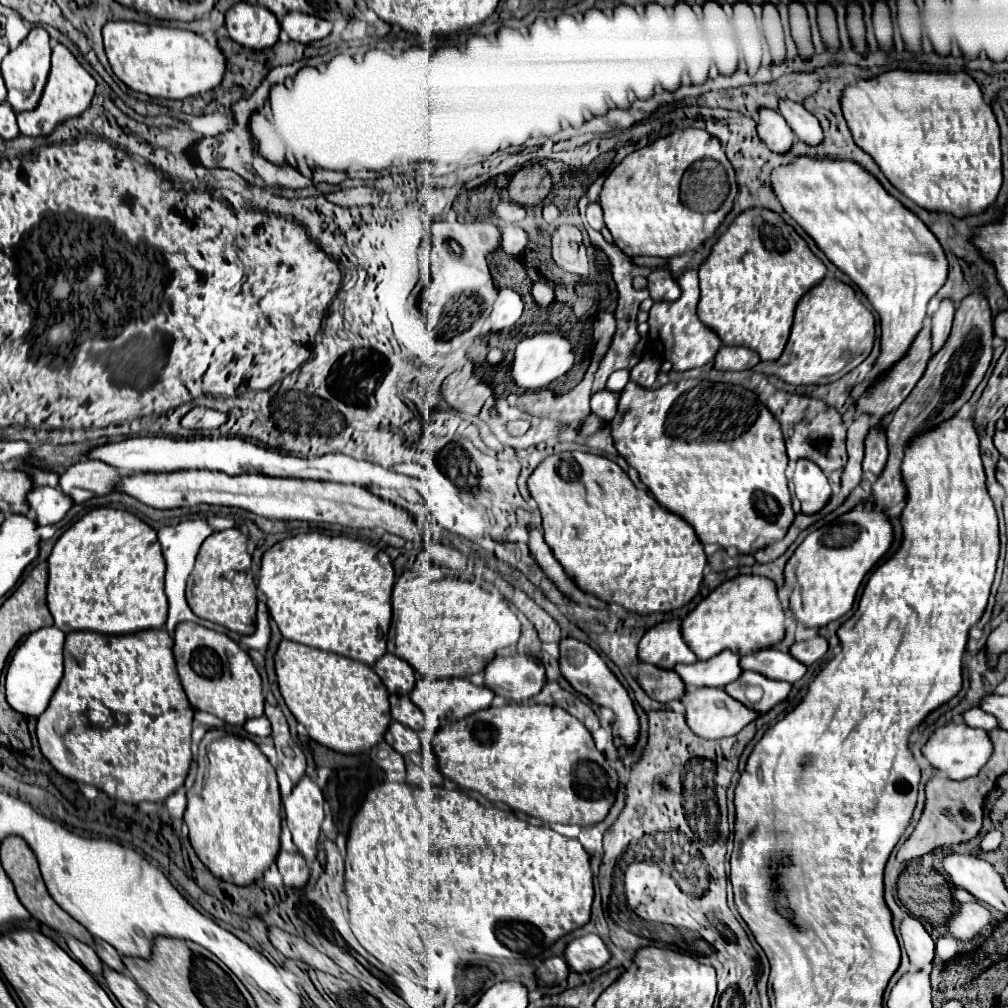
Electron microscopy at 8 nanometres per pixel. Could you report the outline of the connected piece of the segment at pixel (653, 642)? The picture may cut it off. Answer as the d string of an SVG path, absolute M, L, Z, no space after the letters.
M672 618L652 626L640 640L638 658L666 670L676 662L694 664L698 660L682 638L682 618Z

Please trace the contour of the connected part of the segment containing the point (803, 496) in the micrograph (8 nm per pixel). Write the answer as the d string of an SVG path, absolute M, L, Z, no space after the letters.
M796 460L792 482L796 486L796 498L800 500L804 514L816 514L832 496L828 478L812 460Z

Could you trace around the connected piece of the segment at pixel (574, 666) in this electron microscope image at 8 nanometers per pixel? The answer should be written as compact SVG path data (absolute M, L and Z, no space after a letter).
M564 636L558 644L560 648L560 658L558 658L558 664L560 664L560 672L562 676L572 684L572 688L580 694L584 694L586 698L590 698L594 704L598 706L606 706L614 712L616 720L614 720L614 728L622 734L624 742L628 746L632 746L638 738L638 716L636 716L636 710L632 706L632 700L626 692L626 688L618 682L618 678L608 670L608 666L604 664L604 660L600 658L600 654L586 642L580 642L576 638L570 638L570 636Z

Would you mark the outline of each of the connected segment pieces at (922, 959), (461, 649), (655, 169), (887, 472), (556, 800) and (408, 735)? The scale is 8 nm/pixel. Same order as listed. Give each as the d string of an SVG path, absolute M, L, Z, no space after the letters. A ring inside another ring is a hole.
M906 918L902 922L900 934L912 966L916 970L930 972L930 966L934 962L934 942L930 934L924 930L924 926L916 918Z
M404 572L392 590L392 608L394 608L394 642L396 656L406 660L416 672L432 678L468 678L476 672L482 672L488 662L496 656L500 648L506 648L520 638L520 622L508 602L500 594L490 594L484 588L466 582L466 580L430 580L420 572Z
M676 130L666 138L656 140L650 146L644 146L630 156L626 156L606 178L602 192L600 192L600 206L604 210L604 222L610 230L614 244L630 258L636 256L660 256L670 258L684 254L688 250L696 250L706 238L710 238L722 218L730 212L734 200L734 178L732 178L732 166L724 156L724 150L720 142L710 136L704 130ZM700 158L714 158L720 164L726 166L726 172L730 176L732 192L722 202L722 206L710 216L708 220L684 206L680 202L680 178L682 172Z
M978 286L960 302L960 306L956 310L956 316L954 316L952 332L950 332L946 344L942 346L940 352L936 352L932 356L924 376L920 378L916 388L910 392L910 396L896 408L896 412L892 416L892 422L886 426L890 456L888 456L884 472L880 474L876 484L872 486L874 498L880 506L890 508L892 504L898 504L900 500L906 498L904 480L902 480L902 474L900 474L904 448L918 434L934 430L942 422L954 418L960 412L960 408L970 400L970 396L974 394L976 386L982 382L982 378L984 378L984 374L990 366L992 338L994 338L994 334L992 334L990 306L988 306L988 300L984 296L984 288Z
M508 704L504 708L480 710L480 714L472 714L472 718L440 728L430 744L436 746L440 772L460 788L476 790L492 802L504 802L506 806L540 818L546 824L560 822L578 824L584 828L594 826L608 816L616 802L616 792L620 786L618 772L608 766L606 756L596 748L586 726L558 706Z
M392 722L384 740L402 756L408 756L410 752L424 752L424 742L422 738L408 726L400 724L400 722Z

